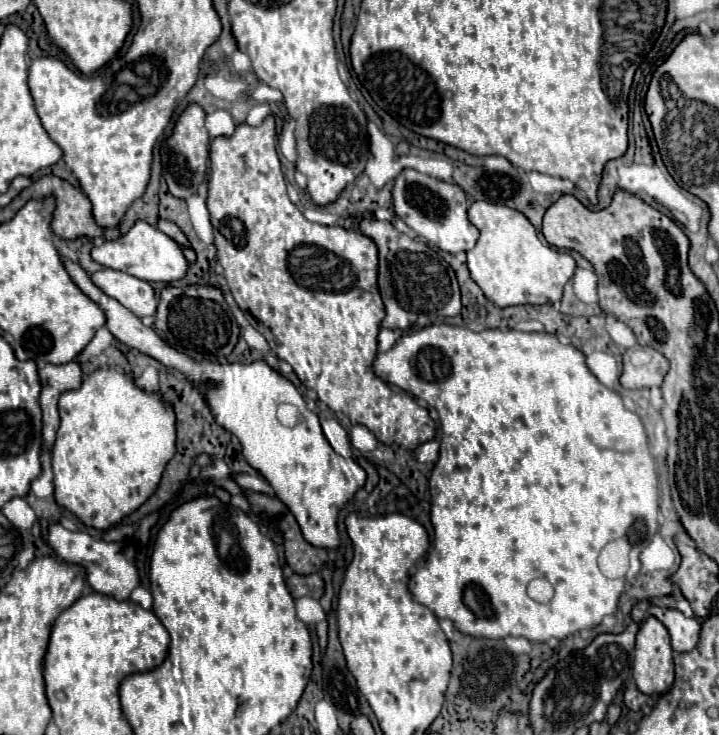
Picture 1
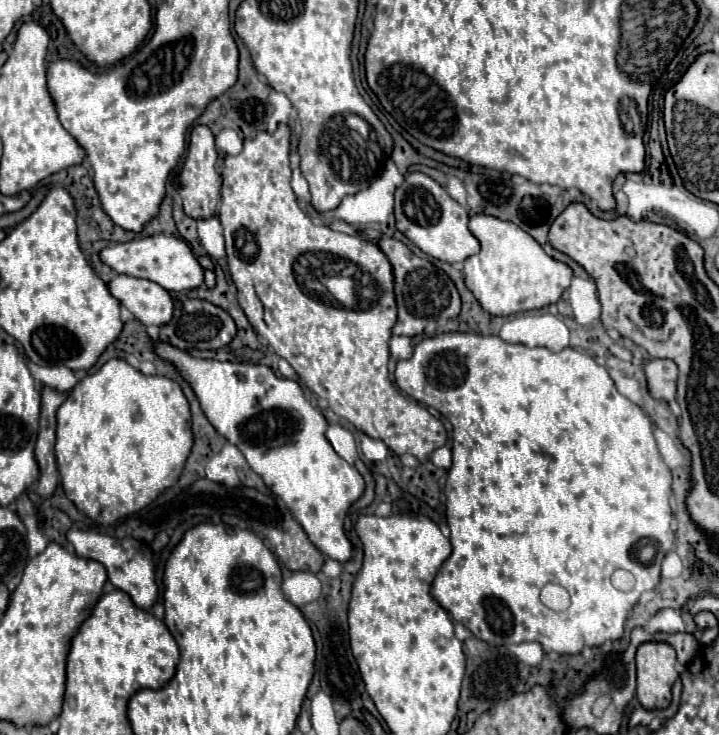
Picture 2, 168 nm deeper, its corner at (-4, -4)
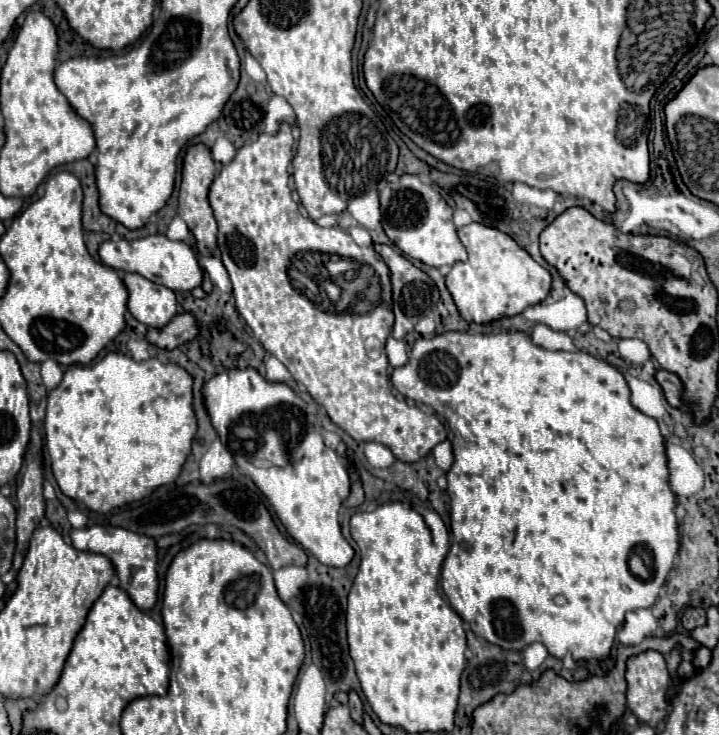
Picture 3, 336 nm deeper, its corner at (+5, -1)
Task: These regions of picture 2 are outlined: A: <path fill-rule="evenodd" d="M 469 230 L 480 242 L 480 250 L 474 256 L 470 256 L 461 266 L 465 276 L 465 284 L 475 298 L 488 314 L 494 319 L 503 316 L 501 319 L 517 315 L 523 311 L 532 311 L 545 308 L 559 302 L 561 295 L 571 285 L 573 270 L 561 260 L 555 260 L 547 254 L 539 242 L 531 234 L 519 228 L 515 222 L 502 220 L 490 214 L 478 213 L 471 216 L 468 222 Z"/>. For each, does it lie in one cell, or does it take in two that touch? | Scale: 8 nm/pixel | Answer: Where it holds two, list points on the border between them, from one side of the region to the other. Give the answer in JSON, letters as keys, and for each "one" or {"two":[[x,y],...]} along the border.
{"A":"one"}

